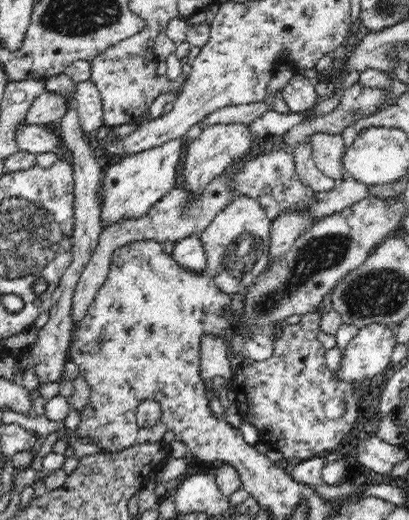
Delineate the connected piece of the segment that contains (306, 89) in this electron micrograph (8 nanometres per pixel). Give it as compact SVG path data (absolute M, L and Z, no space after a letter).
M294 74L282 90L282 97L289 109L294 113L304 113L314 108L319 102L315 82L303 75Z

